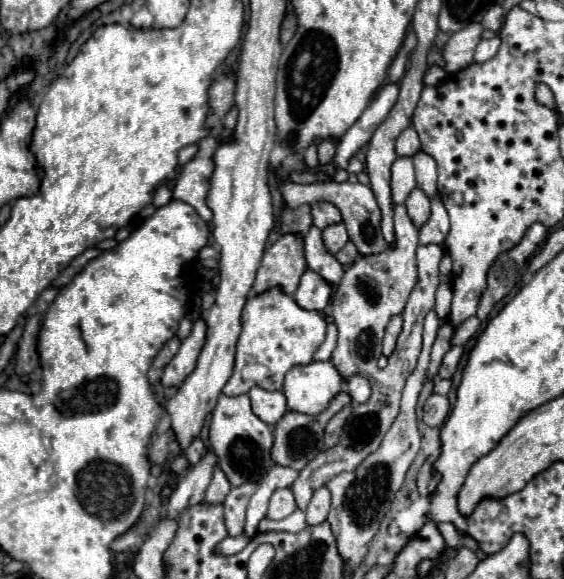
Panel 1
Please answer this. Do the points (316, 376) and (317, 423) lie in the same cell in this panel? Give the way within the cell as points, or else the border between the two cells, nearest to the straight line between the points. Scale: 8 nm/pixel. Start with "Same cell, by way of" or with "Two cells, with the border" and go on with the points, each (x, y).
Two cells, with the border (288, 411), (316, 416), (329, 407), (331, 400), (337, 394), (345, 390)

